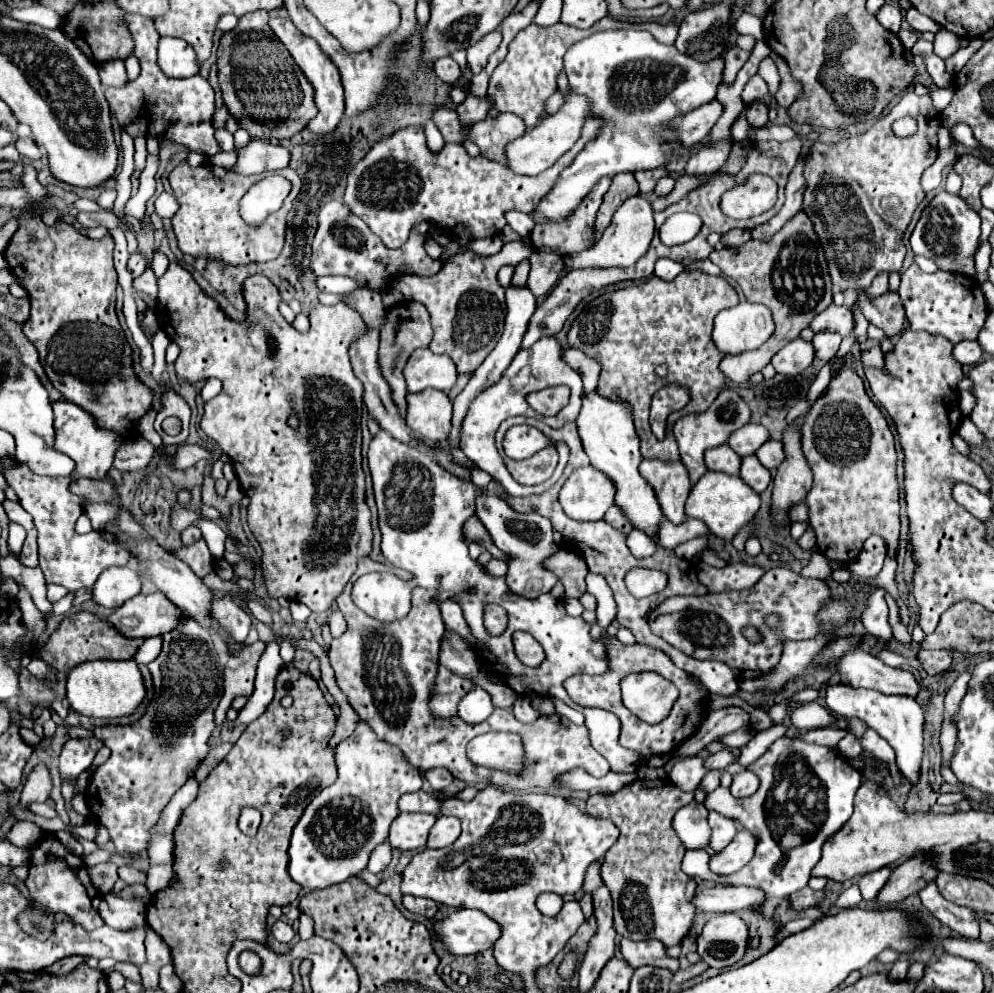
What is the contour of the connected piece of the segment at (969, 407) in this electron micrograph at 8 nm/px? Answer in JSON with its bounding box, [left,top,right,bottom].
[958,391,976,417]

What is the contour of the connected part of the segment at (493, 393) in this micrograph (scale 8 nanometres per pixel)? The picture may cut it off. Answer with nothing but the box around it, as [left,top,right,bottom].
[462,336,582,496]

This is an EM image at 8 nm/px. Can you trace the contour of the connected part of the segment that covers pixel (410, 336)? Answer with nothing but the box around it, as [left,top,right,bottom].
[378,302,432,416]

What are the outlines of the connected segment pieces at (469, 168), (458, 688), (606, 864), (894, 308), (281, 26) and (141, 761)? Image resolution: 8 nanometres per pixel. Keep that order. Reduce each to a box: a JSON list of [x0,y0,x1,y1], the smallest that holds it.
[[344,118,606,248],[430,666,474,718],[586,778,696,948],[860,292,906,338],[270,16,344,134],[84,616,224,854]]

